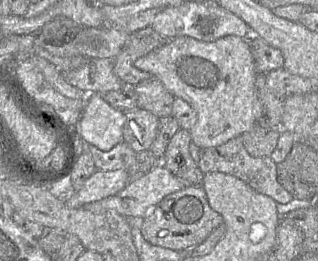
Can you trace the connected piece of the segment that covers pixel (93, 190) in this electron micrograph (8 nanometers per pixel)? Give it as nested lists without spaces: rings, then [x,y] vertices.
[[[124,169],[96,171],[78,191],[65,194],[65,202],[70,207],[81,207],[102,200],[123,190],[131,179],[131,174]]]

